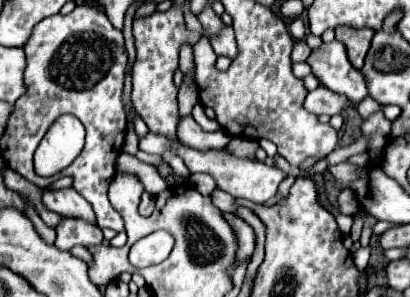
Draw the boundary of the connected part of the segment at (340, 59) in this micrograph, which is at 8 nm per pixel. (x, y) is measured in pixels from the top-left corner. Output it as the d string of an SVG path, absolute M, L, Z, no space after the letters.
M341 41L323 43L319 49L313 49L307 57L313 75L331 91L345 95L353 103L359 103L367 97L367 87L363 75L353 69L345 55L345 45Z

